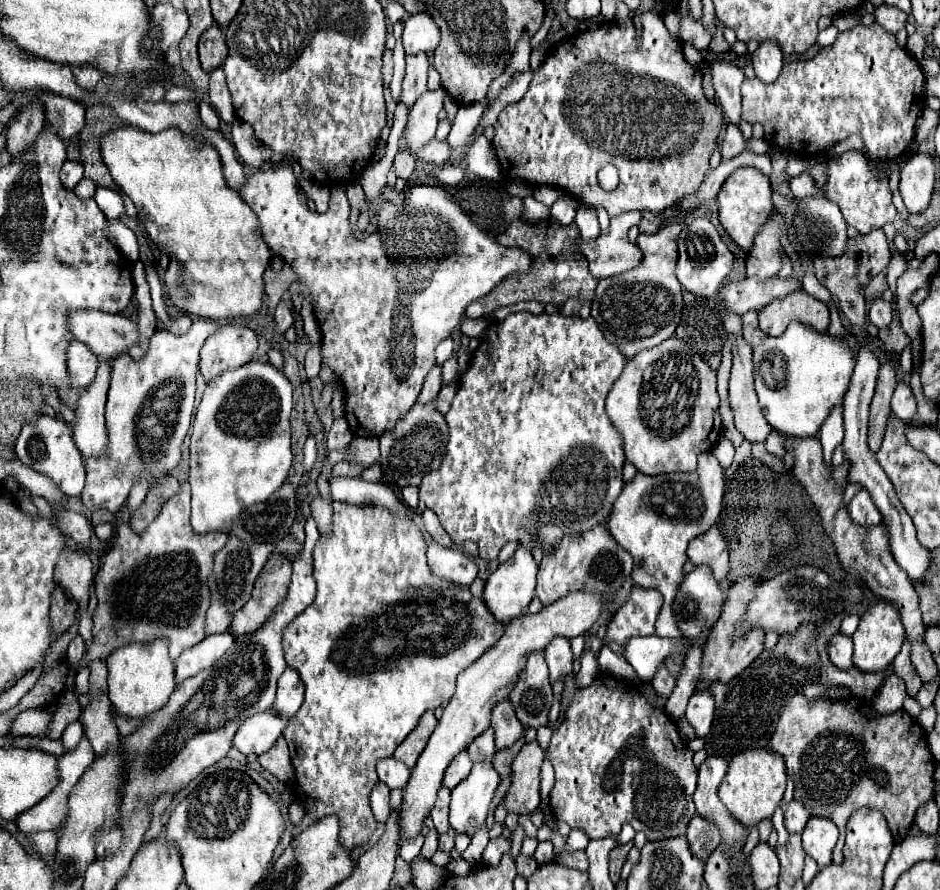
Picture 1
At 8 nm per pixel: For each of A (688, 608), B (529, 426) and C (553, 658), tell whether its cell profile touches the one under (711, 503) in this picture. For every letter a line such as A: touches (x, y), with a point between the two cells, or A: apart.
A: touches (672, 608)
B: touches (614, 502)
C: apart

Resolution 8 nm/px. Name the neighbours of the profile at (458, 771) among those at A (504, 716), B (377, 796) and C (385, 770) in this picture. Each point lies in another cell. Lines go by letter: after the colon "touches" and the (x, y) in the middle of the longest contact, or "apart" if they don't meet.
A: apart
B: apart
C: apart

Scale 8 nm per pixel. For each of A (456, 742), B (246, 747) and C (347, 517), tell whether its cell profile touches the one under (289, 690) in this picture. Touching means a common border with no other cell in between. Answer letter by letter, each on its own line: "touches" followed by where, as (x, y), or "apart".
A: apart
B: touches (278, 714)
C: touches (303, 688)

